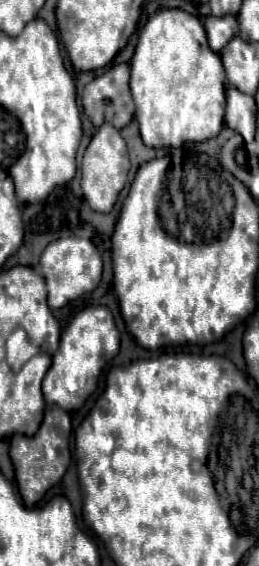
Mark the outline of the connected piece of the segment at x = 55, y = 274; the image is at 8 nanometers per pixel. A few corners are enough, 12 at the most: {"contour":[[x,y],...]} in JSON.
{"contour":[[91,240],[47,244],[41,274],[51,310],[93,292],[101,256]]}

